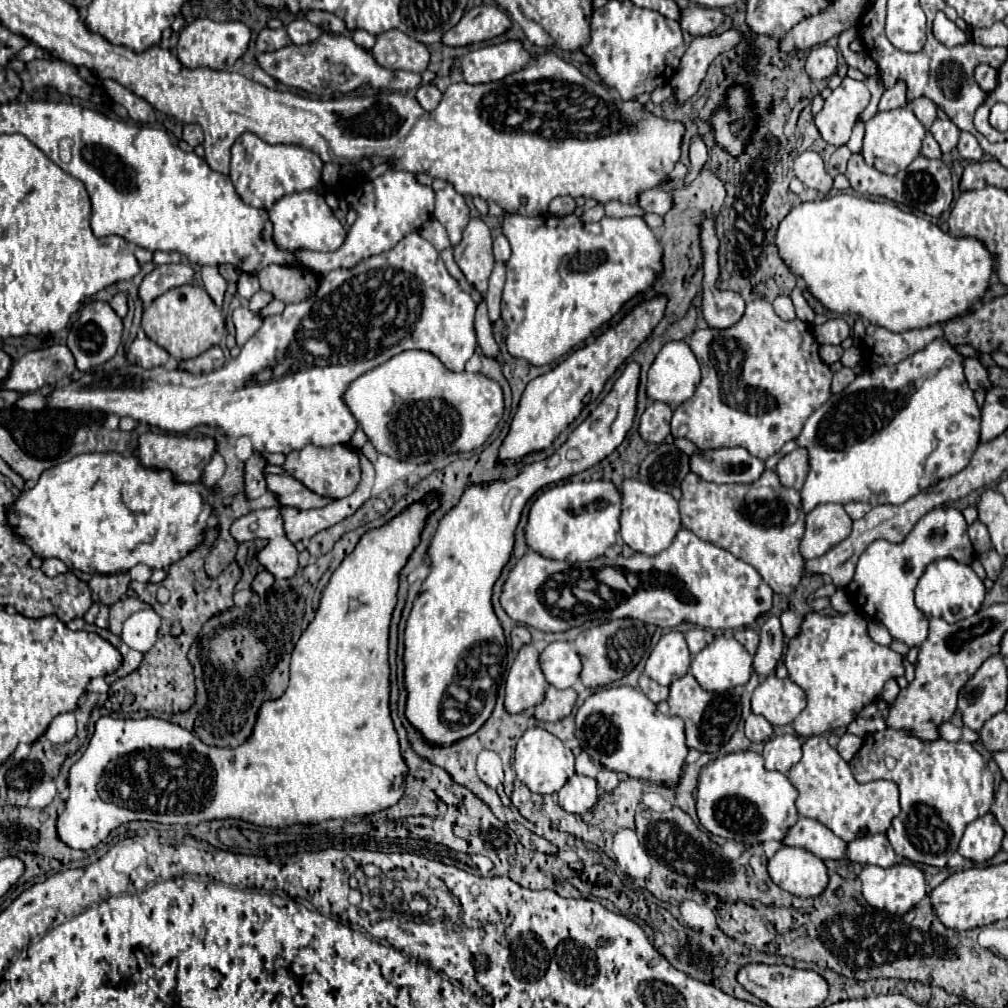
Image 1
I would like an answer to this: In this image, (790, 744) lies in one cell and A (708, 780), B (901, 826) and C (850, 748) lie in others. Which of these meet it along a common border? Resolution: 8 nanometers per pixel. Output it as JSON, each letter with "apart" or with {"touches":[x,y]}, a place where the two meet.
{"A":{"touches":[767,768]},"B":"apart","C":"apart"}

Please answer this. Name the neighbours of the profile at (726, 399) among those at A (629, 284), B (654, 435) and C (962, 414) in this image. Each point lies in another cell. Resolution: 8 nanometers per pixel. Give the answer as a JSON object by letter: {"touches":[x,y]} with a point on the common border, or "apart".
{"A":"apart","B":{"touches":[670,422]},"C":{"touches":[811,414]}}

